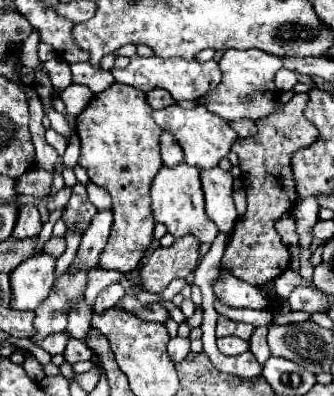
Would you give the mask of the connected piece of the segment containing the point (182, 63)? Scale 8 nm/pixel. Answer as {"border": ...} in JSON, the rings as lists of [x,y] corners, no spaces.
{"border":[[[132,56],[130,64],[124,70],[112,70],[114,78],[122,84],[140,88],[142,92],[150,92],[154,88],[166,88],[172,98],[178,100],[196,100],[206,94],[206,90],[212,90],[220,84],[222,72],[218,68],[216,60],[208,62],[196,62],[196,60],[184,60],[184,58],[160,58],[160,56]]]}

